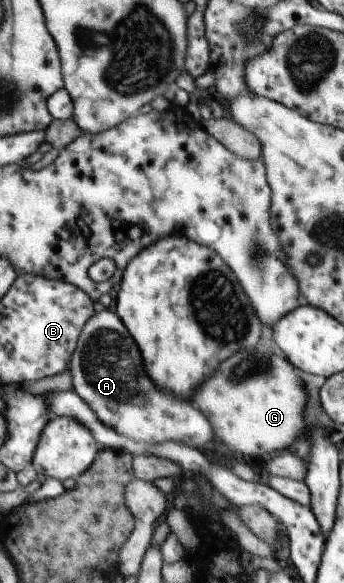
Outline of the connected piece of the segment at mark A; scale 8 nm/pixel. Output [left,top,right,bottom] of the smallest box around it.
[69,309,214,448]

